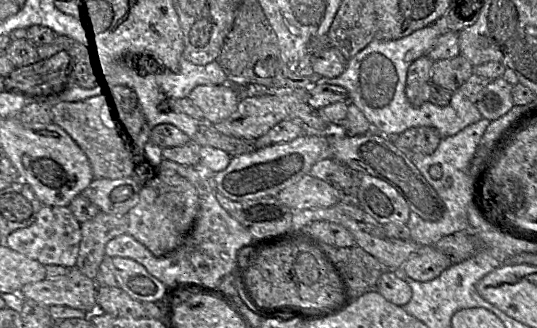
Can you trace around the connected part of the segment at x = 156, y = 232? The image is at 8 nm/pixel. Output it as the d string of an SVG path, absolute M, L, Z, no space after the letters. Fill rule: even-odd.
M174 171L157 173L144 184L138 202L125 215L128 220L127 234L131 235L157 256L174 250L192 229L199 211L199 197L195 187Z

